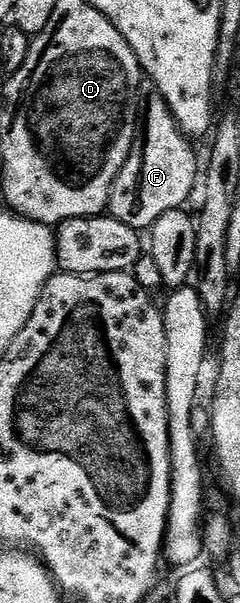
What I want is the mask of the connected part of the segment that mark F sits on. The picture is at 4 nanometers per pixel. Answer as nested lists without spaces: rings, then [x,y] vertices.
[[[151,83],[141,84],[140,91],[136,95],[136,115],[138,118],[138,131],[132,140],[130,155],[122,167],[122,171],[116,176],[112,184],[112,194],[108,200],[107,212],[117,217],[122,223],[126,223],[131,229],[137,231],[151,230],[152,224],[166,211],[187,206],[188,196],[192,188],[198,185],[198,165],[196,169],[196,153],[192,150],[193,142],[184,136],[178,127],[166,99],[161,95],[156,86]]]

